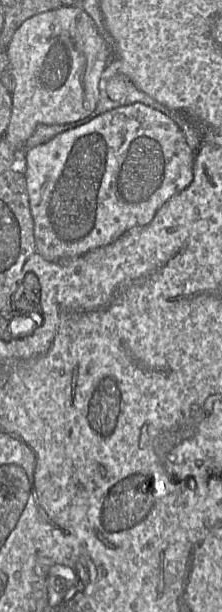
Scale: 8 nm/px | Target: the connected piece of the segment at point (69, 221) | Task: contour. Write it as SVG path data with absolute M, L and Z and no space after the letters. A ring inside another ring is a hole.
M143 103L117 107L105 112L82 126L66 130L49 141L32 147L25 153L25 180L30 211L34 223L36 252L49 261L70 260L91 250L110 245L128 230L148 225L156 212L173 196L185 190L193 180L194 154L184 133L170 117Z

